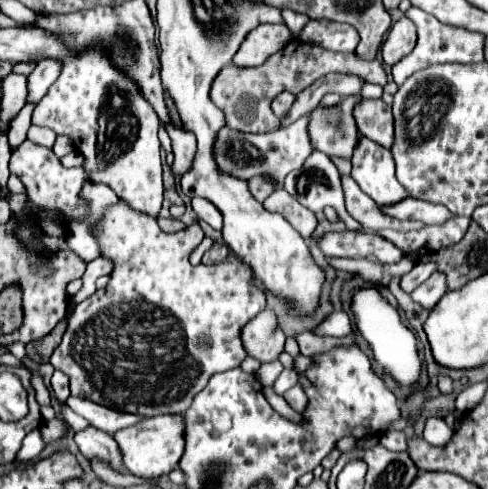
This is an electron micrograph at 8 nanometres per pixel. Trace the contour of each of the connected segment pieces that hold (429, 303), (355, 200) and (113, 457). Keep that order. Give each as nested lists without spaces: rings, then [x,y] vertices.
[[[433,272],[419,288],[415,288],[415,290],[411,292],[411,298],[413,298],[417,304],[421,304],[423,308],[431,310],[431,308],[441,300],[441,296],[443,296],[445,292],[447,292],[447,286],[445,286],[445,282],[443,282],[443,274]]]
[[[341,174],[341,184],[343,184],[343,194],[345,194],[345,208],[347,212],[361,222],[367,230],[383,230],[383,228],[393,228],[399,232],[409,232],[409,230],[421,230],[425,224],[423,222],[411,222],[411,220],[393,220],[387,218],[385,214],[379,214],[379,206],[355,184],[355,180],[347,174]]]
[[[89,426],[87,430],[75,434],[75,442],[79,446],[79,452],[89,462],[91,460],[99,460],[99,462],[111,464],[113,470],[125,472],[123,462],[121,462],[121,450],[119,450],[117,442],[109,434],[101,432],[101,430],[95,430],[93,426]]]

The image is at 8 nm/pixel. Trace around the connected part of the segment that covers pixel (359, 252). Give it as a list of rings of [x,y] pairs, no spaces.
[[[327,232],[319,236],[317,246],[325,256],[339,256],[339,258],[365,258],[377,256],[381,264],[395,264],[405,254],[379,234],[367,232]]]

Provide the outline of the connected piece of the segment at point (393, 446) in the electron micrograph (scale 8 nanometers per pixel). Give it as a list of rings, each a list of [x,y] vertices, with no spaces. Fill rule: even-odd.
[[[385,432],[379,438],[379,444],[387,450],[407,450],[407,434],[405,432]]]

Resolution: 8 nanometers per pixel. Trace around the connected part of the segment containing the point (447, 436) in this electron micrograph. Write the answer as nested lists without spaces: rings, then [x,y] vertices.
[[[427,418],[423,438],[433,446],[445,446],[451,440],[453,430],[445,424],[443,418]]]

